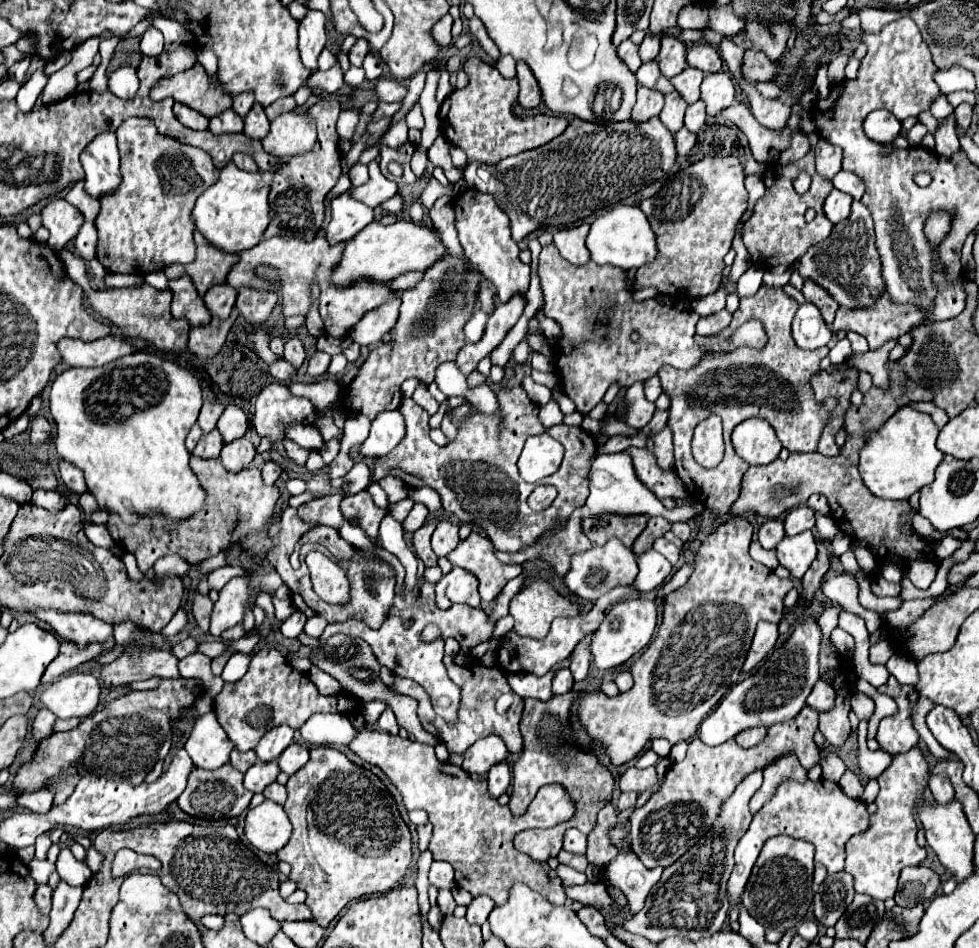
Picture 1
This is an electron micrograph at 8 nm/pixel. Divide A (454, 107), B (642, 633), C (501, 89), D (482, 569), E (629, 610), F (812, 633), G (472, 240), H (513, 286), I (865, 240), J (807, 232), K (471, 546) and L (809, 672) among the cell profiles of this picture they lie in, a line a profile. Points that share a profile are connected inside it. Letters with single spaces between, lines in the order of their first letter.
A C
B E
D K
F L
G H
I
J

